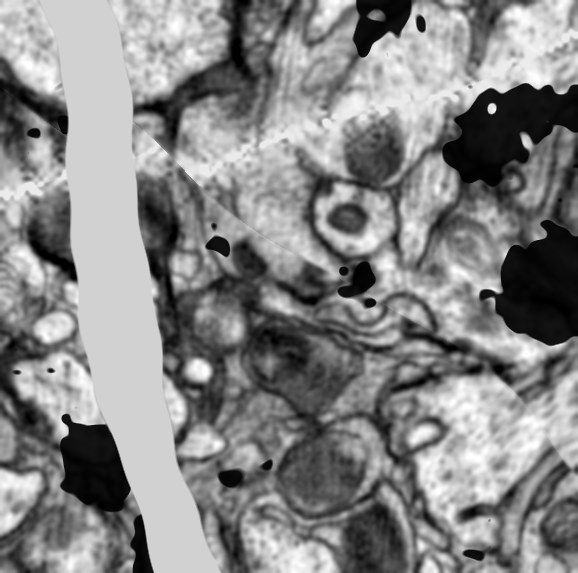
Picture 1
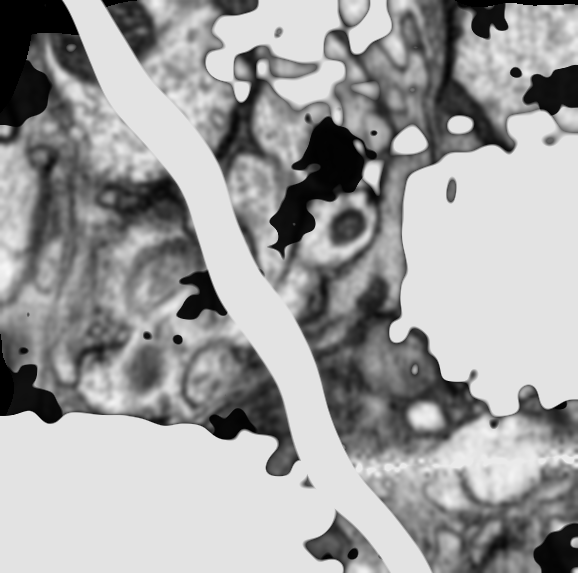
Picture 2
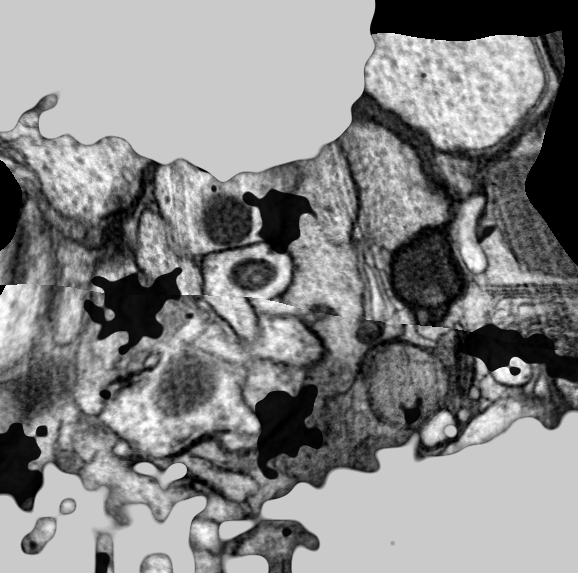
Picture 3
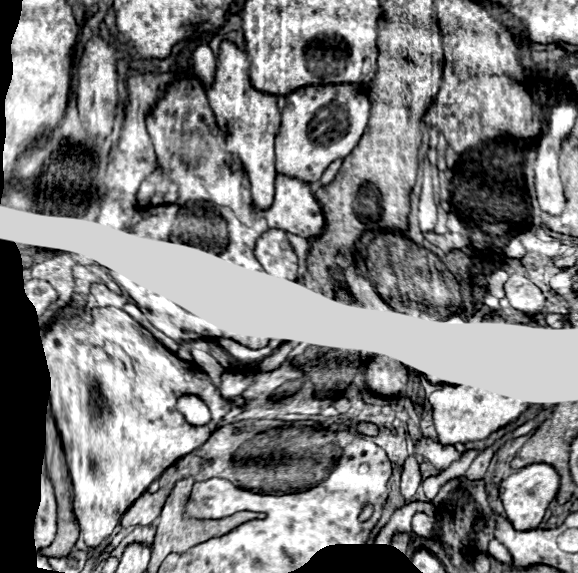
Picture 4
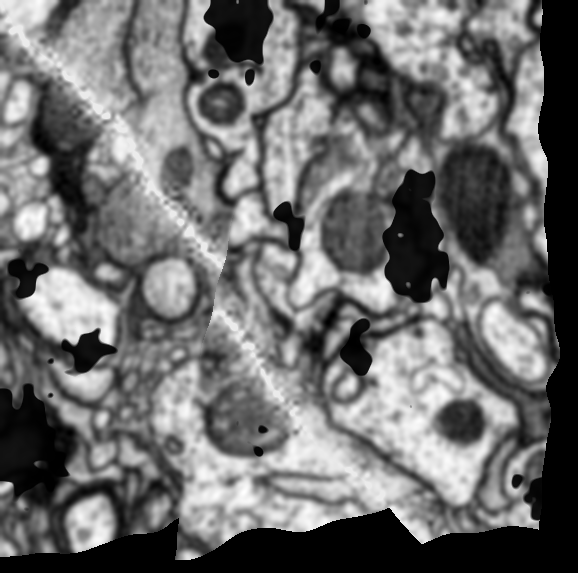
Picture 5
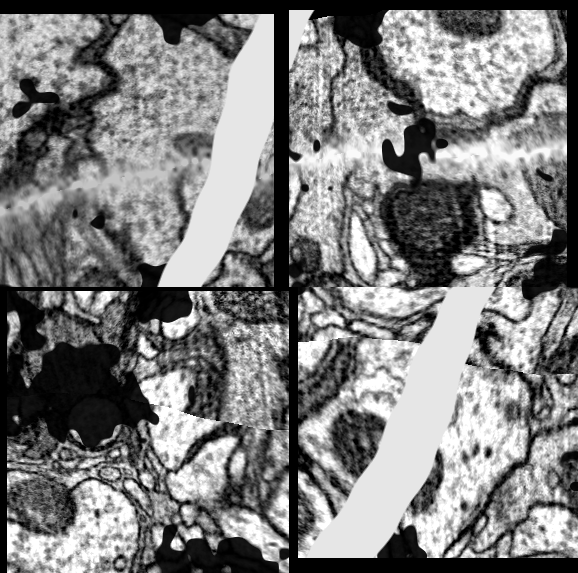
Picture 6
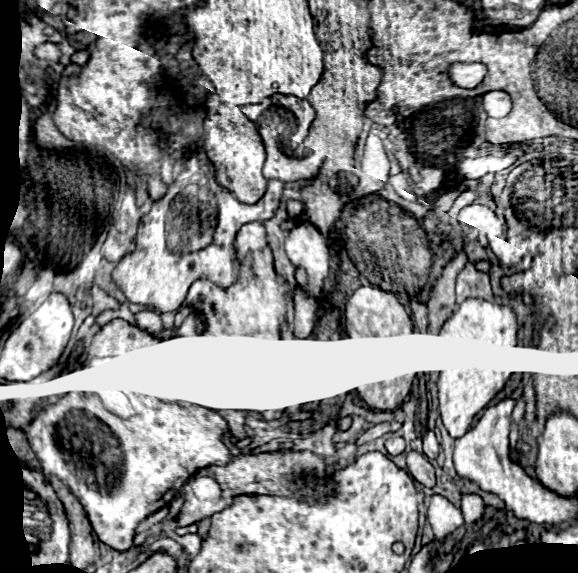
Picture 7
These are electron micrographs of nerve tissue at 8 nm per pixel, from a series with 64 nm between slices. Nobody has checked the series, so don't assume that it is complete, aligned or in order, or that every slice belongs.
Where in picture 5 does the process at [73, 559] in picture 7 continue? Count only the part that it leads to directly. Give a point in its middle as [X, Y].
[491, 495]

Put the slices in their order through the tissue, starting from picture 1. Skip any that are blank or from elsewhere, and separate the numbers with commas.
1, 2, 3, 4, 5, 6, 7

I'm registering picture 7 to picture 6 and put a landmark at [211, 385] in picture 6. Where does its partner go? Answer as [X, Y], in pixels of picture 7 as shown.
[535, 336]

